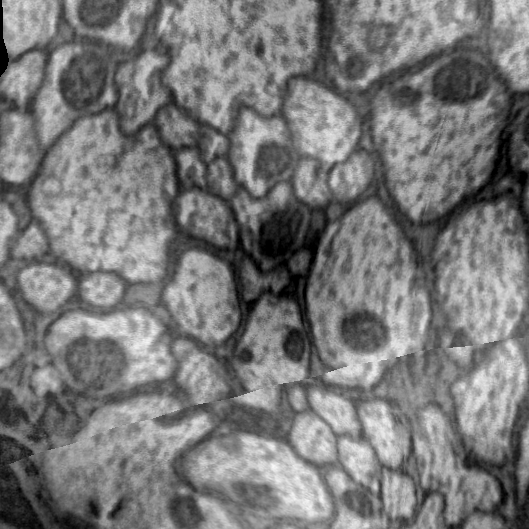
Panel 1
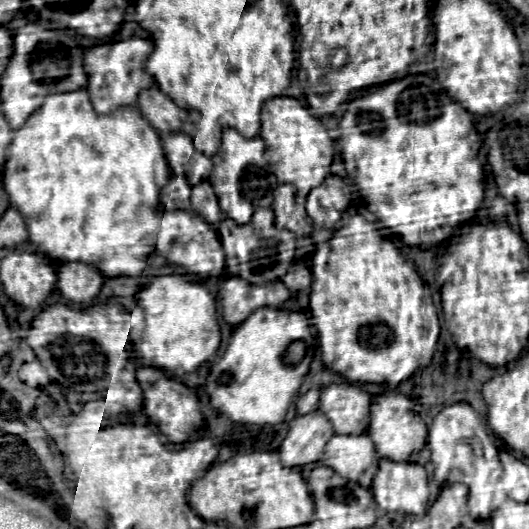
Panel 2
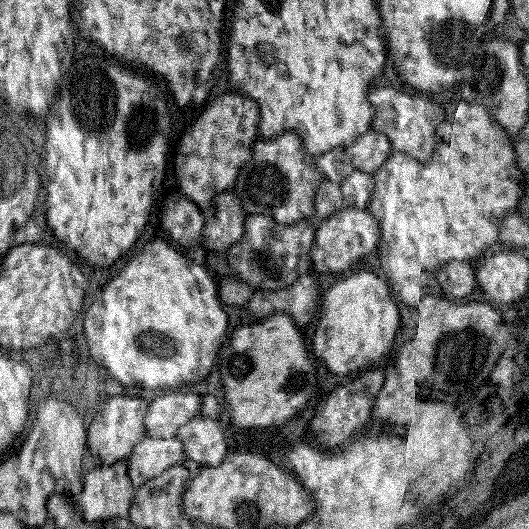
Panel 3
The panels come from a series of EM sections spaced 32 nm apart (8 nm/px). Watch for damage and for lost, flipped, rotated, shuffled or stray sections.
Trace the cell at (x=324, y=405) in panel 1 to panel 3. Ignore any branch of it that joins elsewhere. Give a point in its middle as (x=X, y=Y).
(x=171, y=410)

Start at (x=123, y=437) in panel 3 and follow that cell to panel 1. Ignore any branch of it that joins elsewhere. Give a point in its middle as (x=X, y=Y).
(x=384, y=427)

